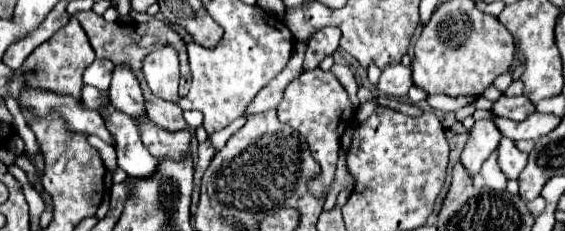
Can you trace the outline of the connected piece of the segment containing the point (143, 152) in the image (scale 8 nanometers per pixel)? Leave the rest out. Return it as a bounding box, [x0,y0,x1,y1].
[100,98,156,178]

